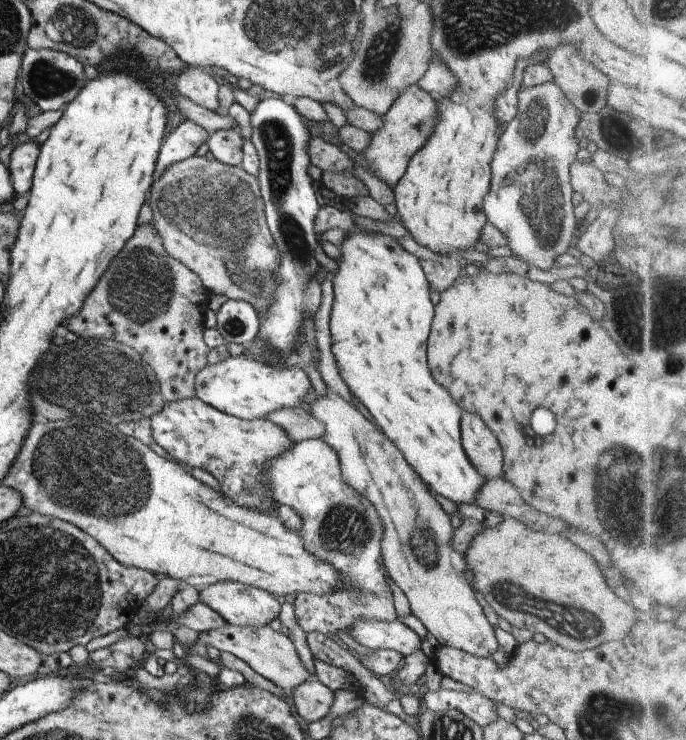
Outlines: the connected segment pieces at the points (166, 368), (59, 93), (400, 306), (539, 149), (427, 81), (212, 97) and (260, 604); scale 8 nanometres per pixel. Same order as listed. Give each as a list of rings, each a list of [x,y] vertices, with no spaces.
[[[149,222],[135,228],[129,242],[124,244],[123,250],[113,258],[105,274],[88,292],[80,311],[61,325],[79,338],[111,339],[132,348],[156,375],[160,395],[168,403],[193,397],[195,375],[206,366],[208,348],[203,343],[205,327],[201,317],[208,297],[209,292],[199,277],[164,251],[162,238]]]
[[[51,49],[25,50],[18,68],[22,94],[30,98],[42,111],[54,111],[71,102],[85,84],[83,65],[72,56]]]
[[[354,229],[346,232],[346,237],[343,238],[342,243],[338,246],[340,256],[336,262],[336,270],[331,275],[332,280],[332,301],[330,304],[330,311],[328,316],[328,333],[330,338],[330,349],[335,359],[335,366],[341,380],[347,386],[348,391],[351,392],[353,398],[357,398],[363,406],[369,411],[373,420],[377,422],[377,426],[381,428],[383,434],[401,451],[403,458],[407,464],[414,470],[419,478],[431,488],[435,493],[441,494],[443,498],[451,500],[451,502],[474,504],[474,496],[478,494],[478,488],[482,486],[485,480],[477,469],[467,460],[463,447],[461,446],[460,435],[460,417],[459,408],[457,404],[449,398],[449,394],[433,382],[427,362],[425,362],[425,342],[427,342],[427,334],[429,334],[429,326],[431,326],[434,315],[434,305],[430,299],[430,288],[426,281],[424,272],[422,271],[419,259],[414,255],[407,253],[397,243],[396,239],[389,235],[382,234],[375,231],[360,231]]]
[[[551,80],[543,84],[524,88],[517,93],[518,107],[515,118],[500,128],[490,166],[490,189],[483,197],[481,206],[487,222],[500,230],[507,239],[511,257],[522,260],[531,268],[550,269],[560,253],[567,253],[577,239],[583,224],[575,220],[572,213],[570,174],[568,168],[575,159],[581,142],[575,137],[579,114],[563,91]]]
[[[435,55],[430,56],[427,70],[416,82],[416,85],[428,92],[435,99],[444,99],[450,91],[458,84],[457,79],[452,77],[447,65]]]
[[[188,67],[174,83],[174,88],[199,106],[210,111],[220,108],[218,89],[215,80],[201,70],[201,67]]]
[[[231,581],[216,582],[202,588],[198,591],[198,601],[214,610],[224,620],[225,624],[253,628],[267,625],[271,620],[277,618],[280,606],[272,594],[245,583]]]

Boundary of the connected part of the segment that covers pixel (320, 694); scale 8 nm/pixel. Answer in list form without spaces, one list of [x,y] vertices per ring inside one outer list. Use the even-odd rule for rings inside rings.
[[[314,677],[296,686],[288,692],[288,694],[290,693],[291,708],[295,708],[297,716],[308,723],[322,719],[329,712],[329,706],[333,702],[333,691],[329,687],[323,686]]]

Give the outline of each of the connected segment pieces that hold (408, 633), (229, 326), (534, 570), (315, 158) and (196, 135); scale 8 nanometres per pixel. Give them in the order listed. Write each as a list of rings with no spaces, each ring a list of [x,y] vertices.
[[[397,618],[391,622],[357,619],[347,633],[369,650],[391,649],[403,656],[419,650],[421,639]]]
[[[227,299],[216,312],[214,328],[224,344],[234,342],[245,346],[258,333],[257,312],[245,301]]]
[[[504,517],[494,527],[485,527],[478,532],[470,540],[463,556],[466,568],[471,572],[473,588],[483,596],[498,618],[515,628],[539,632],[547,641],[565,650],[582,651],[618,639],[637,620],[633,618],[633,608],[621,602],[607,588],[593,558],[557,533],[534,531],[525,528],[518,520]]]
[[[311,137],[308,142],[310,164],[317,166],[321,171],[330,173],[351,174],[351,159],[337,146],[324,142],[320,138]]]
[[[184,120],[168,136],[163,139],[159,154],[157,155],[152,184],[172,164],[182,161],[184,158],[193,156],[195,150],[205,143],[209,133],[194,122]]]

